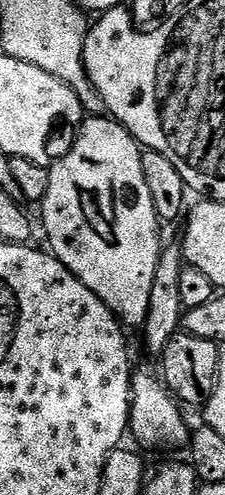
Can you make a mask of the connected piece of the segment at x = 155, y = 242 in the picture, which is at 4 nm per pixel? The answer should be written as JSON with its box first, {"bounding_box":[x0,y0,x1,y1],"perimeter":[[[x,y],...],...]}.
{"bounding_box":[42,116,162,330],"perimeter":[[[94,116],[85,119],[84,124],[80,127],[80,132],[76,136],[76,141],[70,150],[70,154],[66,154],[58,163],[53,164],[48,169],[50,190],[46,190],[46,198],[42,202],[42,208],[44,208],[44,232],[48,235],[49,245],[47,244],[47,247],[52,255],[62,262],[62,266],[66,266],[80,279],[82,286],[94,290],[94,294],[98,294],[98,298],[102,298],[102,302],[106,302],[108,309],[116,315],[117,320],[128,330],[131,330],[131,328],[139,329],[150,310],[150,290],[154,287],[154,274],[158,270],[158,262],[160,261],[160,253],[162,251],[162,243],[160,244],[162,221],[154,210],[154,202],[150,198],[150,190],[146,186],[146,178],[142,175],[141,151],[142,149],[137,144],[136,139],[117,120],[113,120],[108,116]]]}

